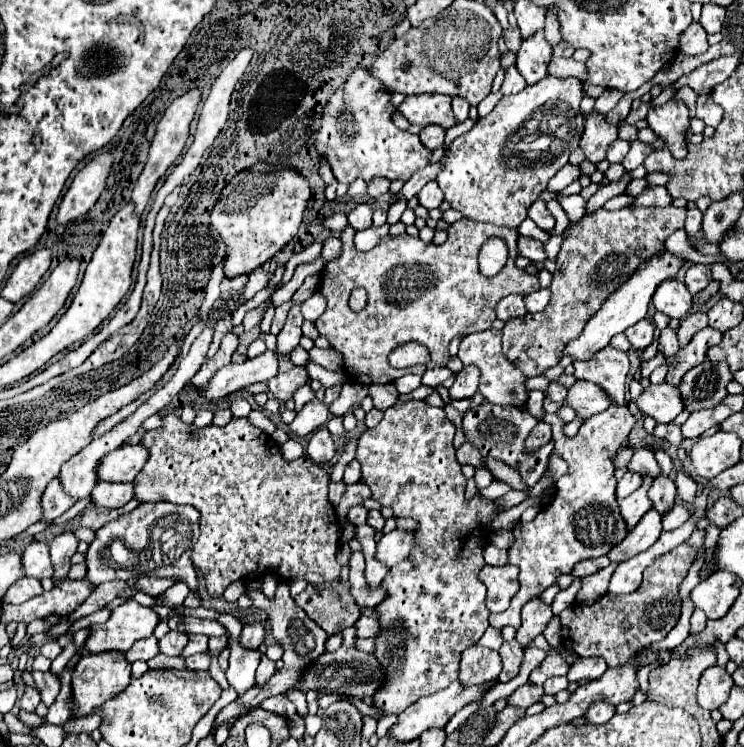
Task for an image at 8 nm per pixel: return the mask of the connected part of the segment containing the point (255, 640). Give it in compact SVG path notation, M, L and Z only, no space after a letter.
M247 622L243 624L243 632L241 632L241 644L245 648L259 648L263 644L265 638L265 628L261 622Z

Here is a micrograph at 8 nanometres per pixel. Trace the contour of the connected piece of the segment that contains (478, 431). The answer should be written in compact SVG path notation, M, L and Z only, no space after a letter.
M483 402L477 408L469 408L463 414L463 422L461 422L467 442L471 442L475 448L479 448L483 456L491 456L495 460L501 460L501 462L517 468L523 474L523 480L529 488L535 486L539 482L539 478L545 474L549 456L553 450L553 440L551 440L545 446L541 446L539 450L525 454L525 440L527 440L529 432L533 430L533 424L535 424L535 418L525 408L497 406L497 404L489 404L489 402Z

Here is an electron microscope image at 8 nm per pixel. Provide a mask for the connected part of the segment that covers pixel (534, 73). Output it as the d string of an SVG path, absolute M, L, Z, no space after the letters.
M543 30L525 38L519 52L517 52L517 70L523 74L527 84L537 84L539 80L547 78L547 66L551 62L551 46L543 36Z

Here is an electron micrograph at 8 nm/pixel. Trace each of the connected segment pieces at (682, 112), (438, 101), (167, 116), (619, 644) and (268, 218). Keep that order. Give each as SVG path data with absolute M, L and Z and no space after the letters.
M671 98L663 106L649 110L647 122L649 122L649 128L657 136L665 138L667 150L675 158L687 156L687 150L685 150L687 134L685 134L685 130L689 128L689 110L683 104L683 100Z
M413 94L407 96L399 106L399 112L415 126L431 126L437 124L443 130L453 128L457 118L451 110L451 98L445 94Z
M201 88L189 90L187 94L183 94L183 96L179 96L179 98L175 98L175 100L171 102L171 106L165 110L161 122L157 124L157 132L155 132L153 144L151 144L151 148L149 148L147 164L145 164L145 168L143 168L143 172L141 172L135 188L133 188L133 196L131 196L131 200L137 204L137 208L135 208L137 214L141 214L141 212L145 210L145 206L147 206L147 202L149 202L149 198L151 198L151 192L153 192L153 188L157 186L159 178L161 178L161 176L167 172L167 168L173 166L175 160L181 156L181 152L183 152L183 148L185 148L185 142L187 142L187 136L189 136L189 126L191 126L191 120L193 120L193 116L195 116L195 110L197 110L199 100L201 100Z
M695 530L683 544L671 552L659 556L651 566L645 568L643 584L639 590L627 596L605 594L593 606L569 606L561 612L563 646L575 650L577 656L599 656L609 668L625 664L641 648L663 640L669 630L677 624L681 614L679 586L693 564L697 550L703 546L705 530Z
M257 162L253 168L239 172L223 188L211 212L211 226L221 234L229 248L223 268L225 276L235 278L241 274L251 274L265 260L283 250L283 246L295 238L309 198L309 182L291 168L277 170L265 162Z

